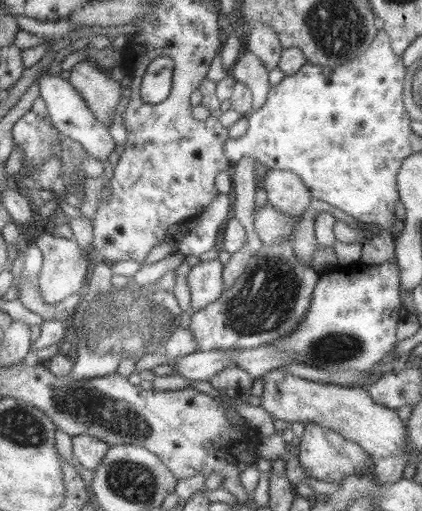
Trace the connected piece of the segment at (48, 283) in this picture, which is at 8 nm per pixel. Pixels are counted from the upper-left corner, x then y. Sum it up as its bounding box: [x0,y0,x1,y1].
[31,233,90,304]

